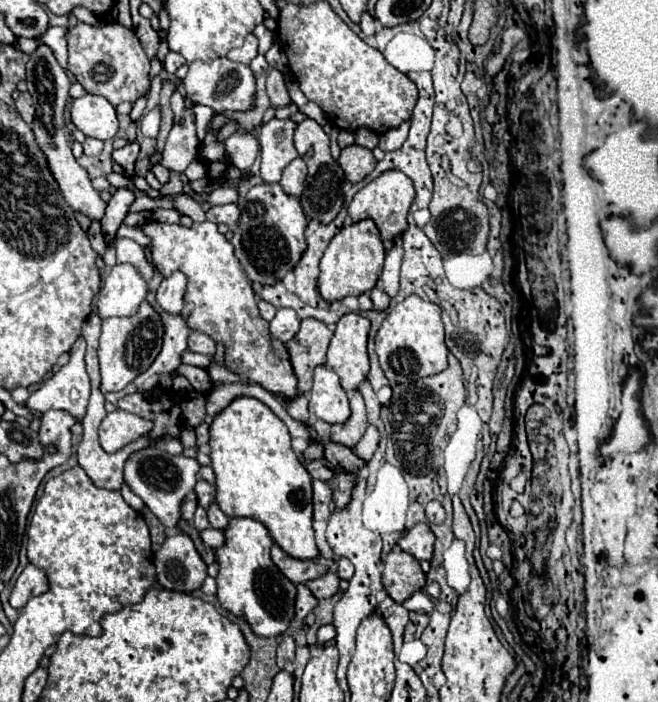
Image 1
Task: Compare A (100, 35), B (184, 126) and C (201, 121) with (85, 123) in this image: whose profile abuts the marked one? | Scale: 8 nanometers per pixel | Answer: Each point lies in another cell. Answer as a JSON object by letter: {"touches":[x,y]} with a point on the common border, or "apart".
{"A":{"touches":[103,97]},"B":"apart","C":"apart"}

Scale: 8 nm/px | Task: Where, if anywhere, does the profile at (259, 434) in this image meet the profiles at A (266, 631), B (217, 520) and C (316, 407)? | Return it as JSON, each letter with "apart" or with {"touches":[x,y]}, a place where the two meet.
{"A":{"touches":[257,521]},"B":{"touches":[221,509]},"C":"apart"}

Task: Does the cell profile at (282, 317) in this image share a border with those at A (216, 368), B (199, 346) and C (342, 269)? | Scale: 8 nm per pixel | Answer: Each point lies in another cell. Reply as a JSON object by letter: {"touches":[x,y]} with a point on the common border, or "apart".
{"A":"apart","B":"apart","C":"apart"}

